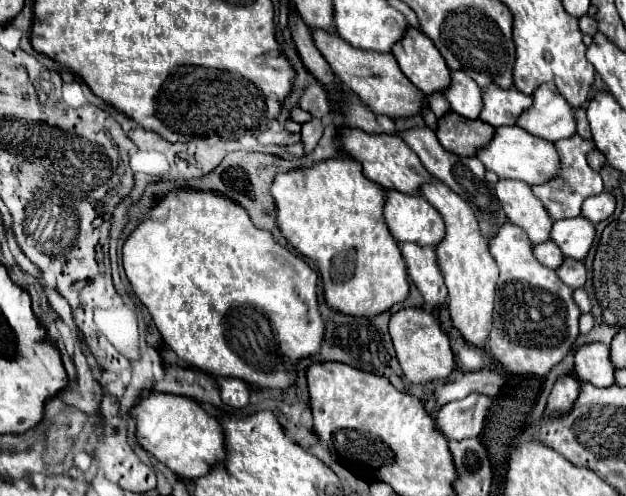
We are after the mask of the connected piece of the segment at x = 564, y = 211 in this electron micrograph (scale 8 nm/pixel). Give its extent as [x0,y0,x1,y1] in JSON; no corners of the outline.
[533,135,603,221]

